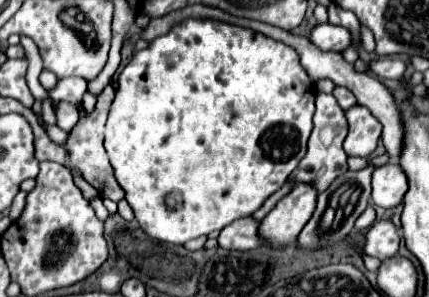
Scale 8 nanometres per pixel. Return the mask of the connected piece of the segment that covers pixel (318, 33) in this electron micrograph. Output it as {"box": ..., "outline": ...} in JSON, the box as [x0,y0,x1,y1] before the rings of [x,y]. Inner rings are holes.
{"box":[309,23,351,51],"outline":[[[323,23],[315,25],[309,35],[311,43],[323,51],[345,51],[351,45],[351,33],[345,27]]]}

